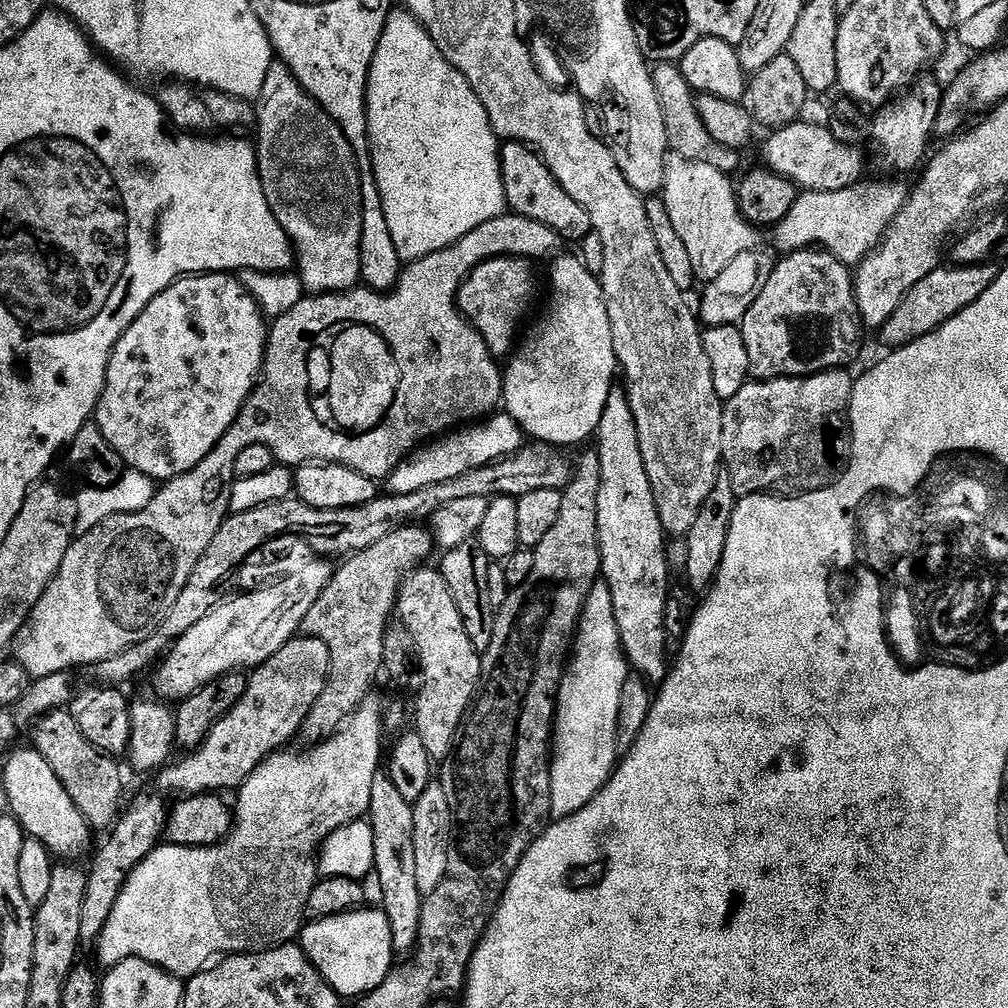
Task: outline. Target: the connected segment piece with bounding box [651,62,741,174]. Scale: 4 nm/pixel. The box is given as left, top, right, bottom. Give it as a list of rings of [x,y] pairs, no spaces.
[[[672,62],[657,64],[651,69],[654,82],[654,94],[658,94],[658,106],[662,106],[662,122],[666,122],[666,138],[669,149],[682,158],[690,158],[690,162],[703,162],[705,166],[714,166],[714,170],[735,173],[740,164],[741,153],[730,146],[722,146],[716,141],[710,130],[698,118],[696,99],[692,88],[686,82],[682,70]]]

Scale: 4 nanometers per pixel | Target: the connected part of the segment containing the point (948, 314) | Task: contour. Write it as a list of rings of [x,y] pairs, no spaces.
[[[988,262],[976,263],[980,264],[968,264],[965,268],[941,266],[926,274],[926,278],[922,278],[922,282],[918,282],[918,286],[914,286],[914,290],[902,298],[898,310],[890,314],[890,322],[878,329],[878,336],[885,344],[885,349],[905,348],[910,342],[918,342],[918,338],[926,338],[926,334],[941,328],[950,318],[966,310],[966,306],[978,302],[978,298],[982,298],[982,294],[986,294],[986,290],[990,290],[996,280],[998,268],[997,265],[984,264]]]

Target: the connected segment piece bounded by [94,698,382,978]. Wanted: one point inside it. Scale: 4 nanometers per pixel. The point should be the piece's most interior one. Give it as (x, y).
(182, 906)

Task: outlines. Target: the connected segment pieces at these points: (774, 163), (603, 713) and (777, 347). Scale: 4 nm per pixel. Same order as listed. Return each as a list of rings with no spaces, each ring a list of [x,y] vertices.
[[[797,122],[777,128],[764,144],[764,160],[771,171],[785,176],[797,189],[806,192],[837,192],[861,183],[864,156],[859,147],[838,142],[831,127]]]
[[[598,582],[590,590],[576,628],[574,643],[570,649],[564,677],[556,692],[556,714],[554,735],[550,745],[550,767],[552,770],[552,816],[573,816],[582,810],[604,789],[617,763],[616,727],[618,726],[618,702],[622,698],[622,686],[630,675],[627,660],[620,646],[618,622],[614,618],[614,598],[610,598],[607,584]]]
[[[817,247],[802,248],[777,259],[774,270],[754,306],[746,310],[746,318],[739,325],[750,358],[749,377],[757,380],[777,380],[783,376],[813,376],[819,372],[843,369],[856,356],[860,348],[862,321],[856,305],[854,276],[849,265],[843,264],[834,254]]]

